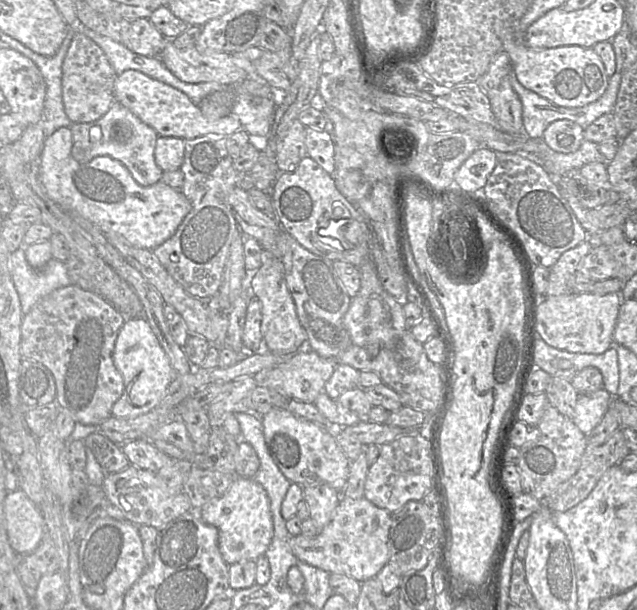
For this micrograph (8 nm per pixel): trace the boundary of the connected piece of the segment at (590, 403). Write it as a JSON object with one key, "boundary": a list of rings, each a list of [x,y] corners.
{"boundary":[[[604,389],[579,395],[571,420],[587,436],[601,422],[613,398]]]}

